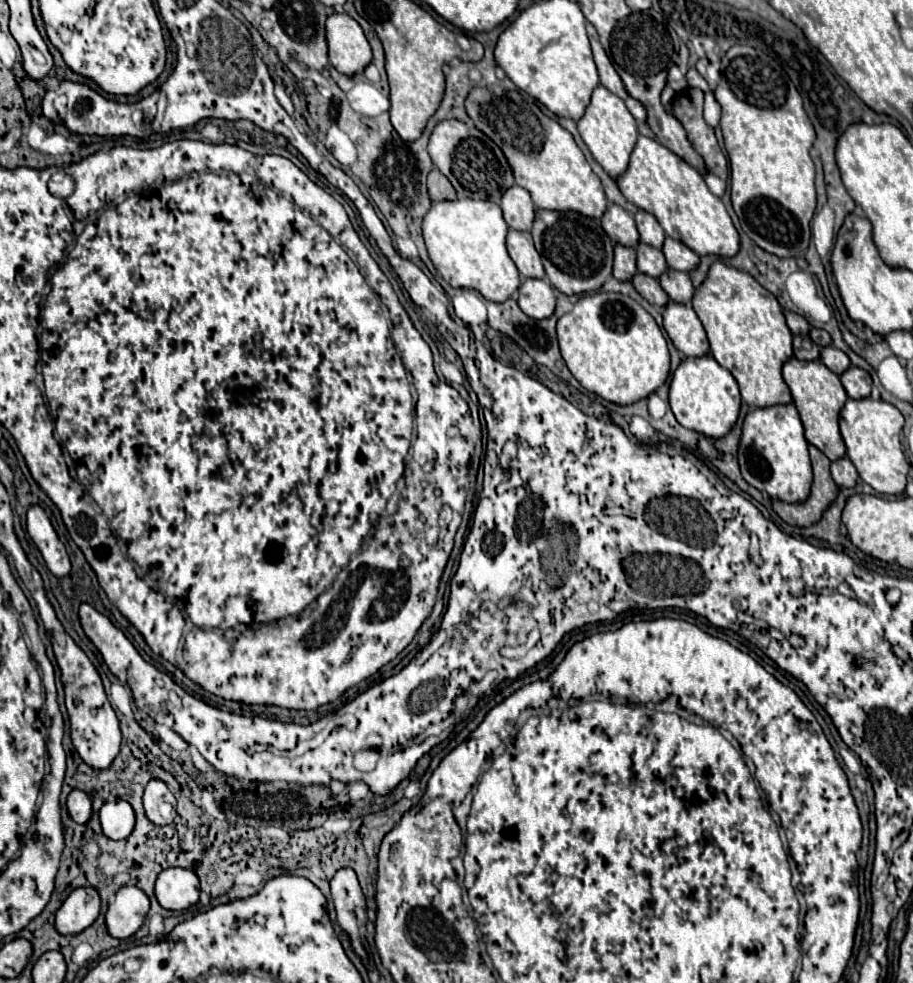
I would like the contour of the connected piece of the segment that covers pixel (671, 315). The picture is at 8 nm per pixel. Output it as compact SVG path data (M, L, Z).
M669 301L663 313L663 327L673 345L687 357L703 357L709 353L705 329L693 307Z

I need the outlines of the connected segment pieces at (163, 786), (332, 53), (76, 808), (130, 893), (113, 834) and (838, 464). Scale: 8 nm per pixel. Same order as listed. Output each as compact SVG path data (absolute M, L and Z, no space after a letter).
M151 779L147 783L143 805L145 805L147 817L155 825L169 825L175 817L175 797L169 791L167 783L163 783L161 779Z
M333 13L327 19L329 61L343 75L363 71L371 59L371 45L363 35L361 25L347 13Z
M73 789L67 797L67 809L69 809L69 815L73 817L73 821L85 823L91 817L91 797L85 791Z
M129 885L119 889L105 917L109 933L117 939L131 937L143 925L149 907L149 897L139 887Z
M125 799L107 801L101 811L101 827L109 839L125 839L135 827L135 811Z
M847 457L831 463L831 475L839 487L855 487L857 485L857 469Z

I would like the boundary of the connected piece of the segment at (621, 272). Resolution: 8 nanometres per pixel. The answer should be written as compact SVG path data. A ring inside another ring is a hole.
M615 245L615 265L613 277L619 281L631 281L637 273L637 253L631 247Z

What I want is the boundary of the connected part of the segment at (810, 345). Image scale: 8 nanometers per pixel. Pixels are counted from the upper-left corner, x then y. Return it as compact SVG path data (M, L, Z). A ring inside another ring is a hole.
M797 335L793 339L793 349L795 349L795 357L801 359L801 361L817 361L819 359L819 351L821 351L821 347L815 345L807 335L805 337Z

